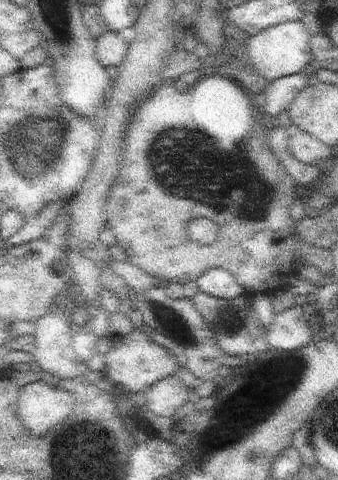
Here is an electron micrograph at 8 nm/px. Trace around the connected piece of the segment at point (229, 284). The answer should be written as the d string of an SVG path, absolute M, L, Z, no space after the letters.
M215 267L200 276L196 284L200 291L218 297L219 299L232 299L244 294L244 287L238 280L224 268Z

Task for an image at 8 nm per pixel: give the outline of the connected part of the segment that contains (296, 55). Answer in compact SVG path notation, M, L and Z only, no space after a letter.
M287 21L253 35L248 40L248 52L250 52L250 62L254 64L254 70L260 76L264 76L267 82L303 73L314 61L310 50L310 32L306 24L298 21Z

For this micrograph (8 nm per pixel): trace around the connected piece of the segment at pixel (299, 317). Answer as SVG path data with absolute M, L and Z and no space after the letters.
M300 305L277 312L266 332L270 348L279 351L294 352L312 340L311 324L306 322Z

